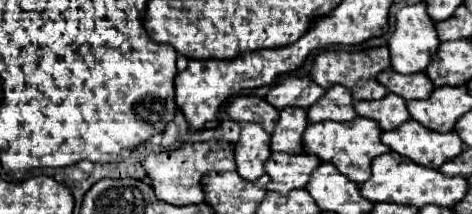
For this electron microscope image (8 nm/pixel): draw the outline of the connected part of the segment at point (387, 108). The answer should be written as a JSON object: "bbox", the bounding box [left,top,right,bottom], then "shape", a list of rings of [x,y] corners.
{"bbox":[355,93,409,131],"shape":[[[389,93],[387,97],[379,99],[379,101],[355,101],[355,111],[361,117],[379,121],[383,131],[391,131],[409,119],[405,101],[401,101],[401,97],[397,97],[395,93]]]}

